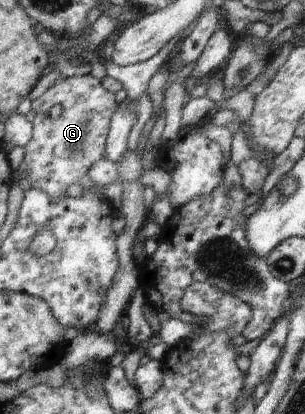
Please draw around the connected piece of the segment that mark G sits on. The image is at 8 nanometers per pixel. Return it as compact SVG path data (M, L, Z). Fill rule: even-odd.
M89 74L79 77L63 77L59 78L45 94L32 101L31 108L36 112L33 121L34 133L25 147L25 157L23 159L28 166L28 180L31 186L44 190L51 197L56 199L68 197L67 186L73 184L73 182L77 183L77 180L83 174L88 174L90 168L106 156L106 142L110 134L114 114L118 110L115 94L105 90L101 80ZM57 104L62 108L62 113L56 119L53 119L49 108L53 108Z

